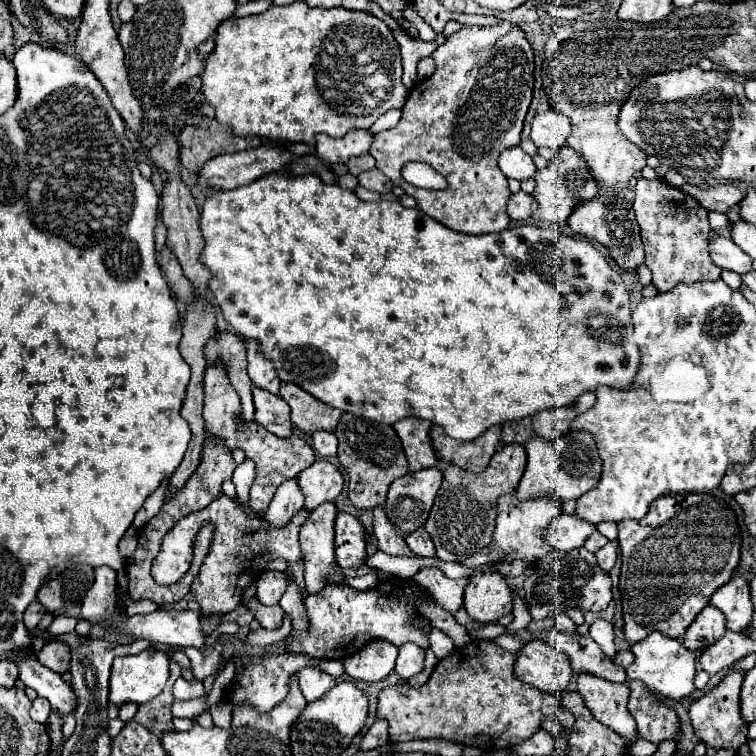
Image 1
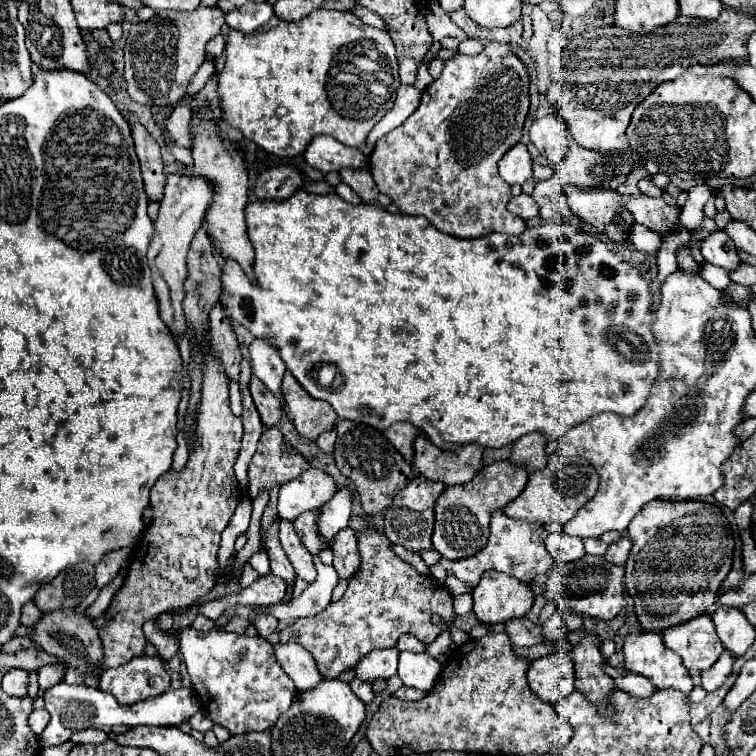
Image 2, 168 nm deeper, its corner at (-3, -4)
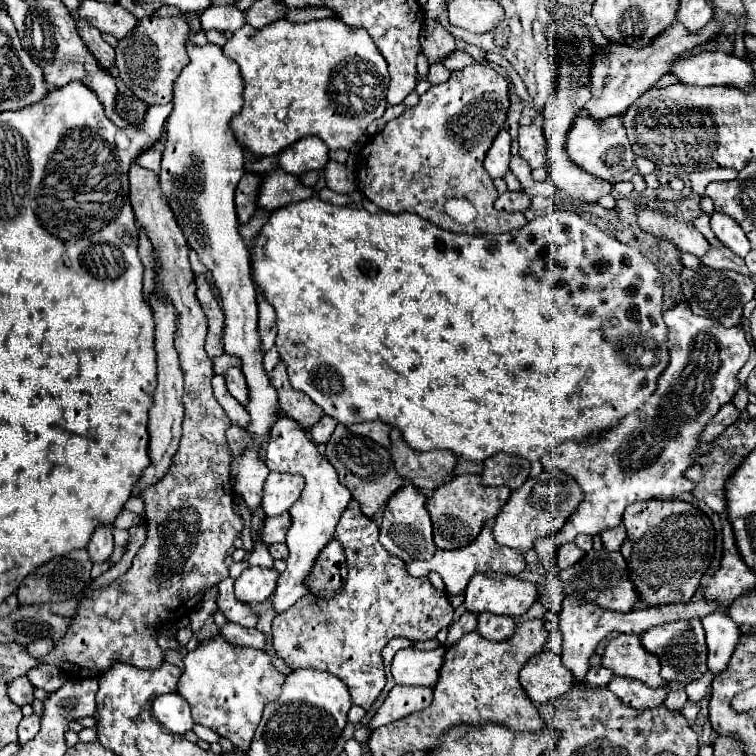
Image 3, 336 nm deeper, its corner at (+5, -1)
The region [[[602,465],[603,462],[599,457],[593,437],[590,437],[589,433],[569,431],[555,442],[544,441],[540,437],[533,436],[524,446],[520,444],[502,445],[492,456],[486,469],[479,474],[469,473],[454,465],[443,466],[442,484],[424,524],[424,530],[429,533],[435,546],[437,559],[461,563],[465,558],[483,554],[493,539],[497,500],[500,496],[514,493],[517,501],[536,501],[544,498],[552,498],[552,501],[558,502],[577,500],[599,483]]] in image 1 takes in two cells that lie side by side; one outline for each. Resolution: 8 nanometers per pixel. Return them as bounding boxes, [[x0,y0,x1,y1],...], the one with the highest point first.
[[515,431,603,502],[424,444,526,563]]

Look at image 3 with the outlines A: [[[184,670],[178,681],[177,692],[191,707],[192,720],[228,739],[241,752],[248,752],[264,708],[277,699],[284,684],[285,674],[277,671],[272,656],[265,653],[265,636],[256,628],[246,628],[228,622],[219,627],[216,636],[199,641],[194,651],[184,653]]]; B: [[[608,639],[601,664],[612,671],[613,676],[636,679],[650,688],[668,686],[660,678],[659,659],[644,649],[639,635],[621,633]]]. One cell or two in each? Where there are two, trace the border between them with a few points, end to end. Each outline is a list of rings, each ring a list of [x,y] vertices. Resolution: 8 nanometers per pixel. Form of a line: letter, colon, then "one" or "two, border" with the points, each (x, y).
A: two, border (217, 635), (219, 634), (232, 644), (249, 646), (264, 651)
B: one

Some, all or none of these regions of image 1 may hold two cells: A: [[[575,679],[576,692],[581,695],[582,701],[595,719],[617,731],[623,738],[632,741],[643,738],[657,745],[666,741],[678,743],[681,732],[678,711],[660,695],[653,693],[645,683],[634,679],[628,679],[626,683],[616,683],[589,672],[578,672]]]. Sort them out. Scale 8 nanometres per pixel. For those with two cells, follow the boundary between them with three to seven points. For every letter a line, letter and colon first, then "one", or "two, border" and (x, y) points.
A: two, border (626, 683), (629, 691), (627, 709), (635, 723), (638, 737)

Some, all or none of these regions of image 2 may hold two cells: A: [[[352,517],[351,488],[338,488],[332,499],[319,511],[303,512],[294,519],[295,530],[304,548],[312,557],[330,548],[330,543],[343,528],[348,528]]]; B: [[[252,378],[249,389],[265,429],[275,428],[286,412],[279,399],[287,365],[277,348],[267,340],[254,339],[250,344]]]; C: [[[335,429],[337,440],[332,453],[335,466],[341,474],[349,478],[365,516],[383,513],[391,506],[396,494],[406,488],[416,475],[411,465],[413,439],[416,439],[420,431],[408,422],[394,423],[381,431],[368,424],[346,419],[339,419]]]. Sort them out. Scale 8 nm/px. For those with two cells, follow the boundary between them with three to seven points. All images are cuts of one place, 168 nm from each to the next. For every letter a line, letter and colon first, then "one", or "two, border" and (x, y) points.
A: two, border (319, 511), (316, 517), (316, 525), (319, 533), (329, 543)
B: two, border (253, 376), (257, 377), (278, 397)
C: two, border (383, 431), (383, 435), (391, 445), (410, 463)

